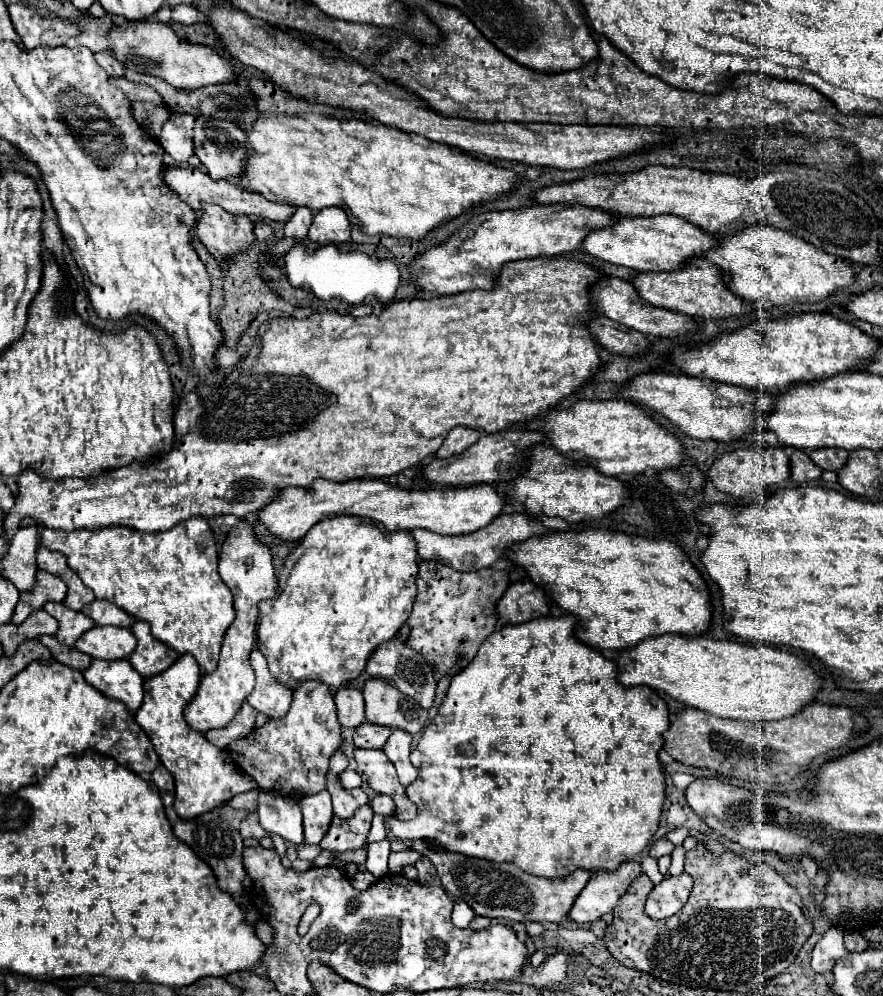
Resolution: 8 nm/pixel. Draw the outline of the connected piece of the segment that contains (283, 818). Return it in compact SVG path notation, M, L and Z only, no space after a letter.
M260 792L258 798L260 824L268 834L278 834L292 844L302 844L302 812L294 798L278 792Z

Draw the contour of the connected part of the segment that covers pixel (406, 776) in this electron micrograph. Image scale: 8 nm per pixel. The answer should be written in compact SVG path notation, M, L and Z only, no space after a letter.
M394 730L384 744L384 752L394 762L402 786L408 786L416 778L416 768L412 766L412 762L408 758L410 744L412 744L412 736L406 734L404 730Z

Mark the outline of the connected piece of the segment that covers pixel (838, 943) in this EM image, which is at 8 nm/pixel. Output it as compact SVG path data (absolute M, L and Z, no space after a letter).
M832 926L814 947L811 954L811 967L817 973L828 973L828 978L830 978L830 972L835 961L842 958L842 956L846 956L846 954L848 954L848 950L844 946L842 928Z

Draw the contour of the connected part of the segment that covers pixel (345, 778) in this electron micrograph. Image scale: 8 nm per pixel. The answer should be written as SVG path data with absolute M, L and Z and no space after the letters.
M344 770L340 774L340 784L346 789L360 788L362 786L362 776L356 770Z

